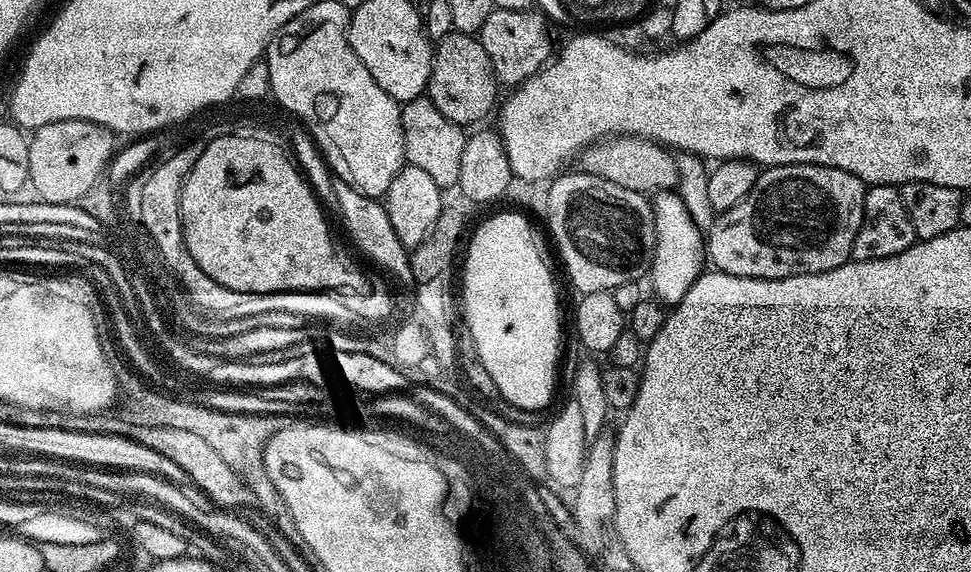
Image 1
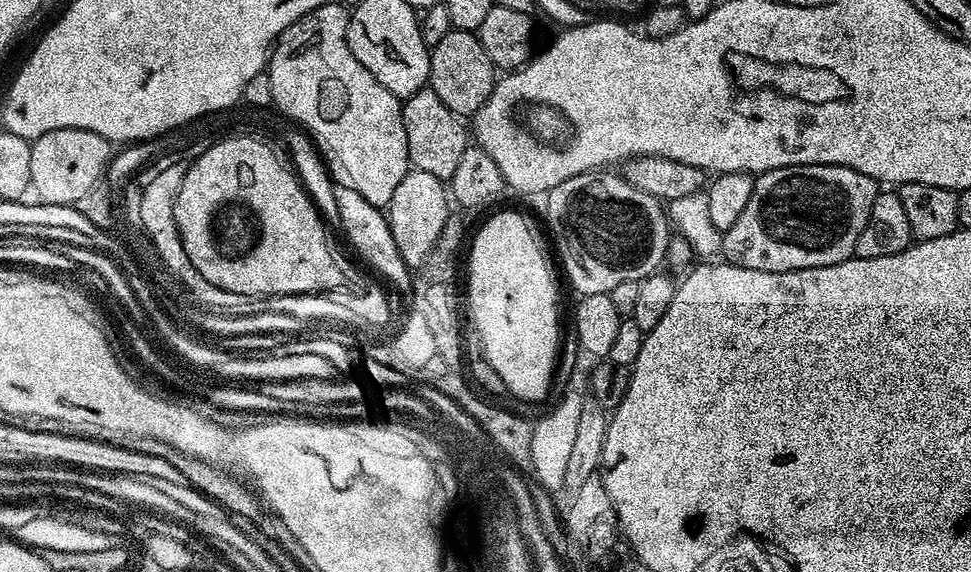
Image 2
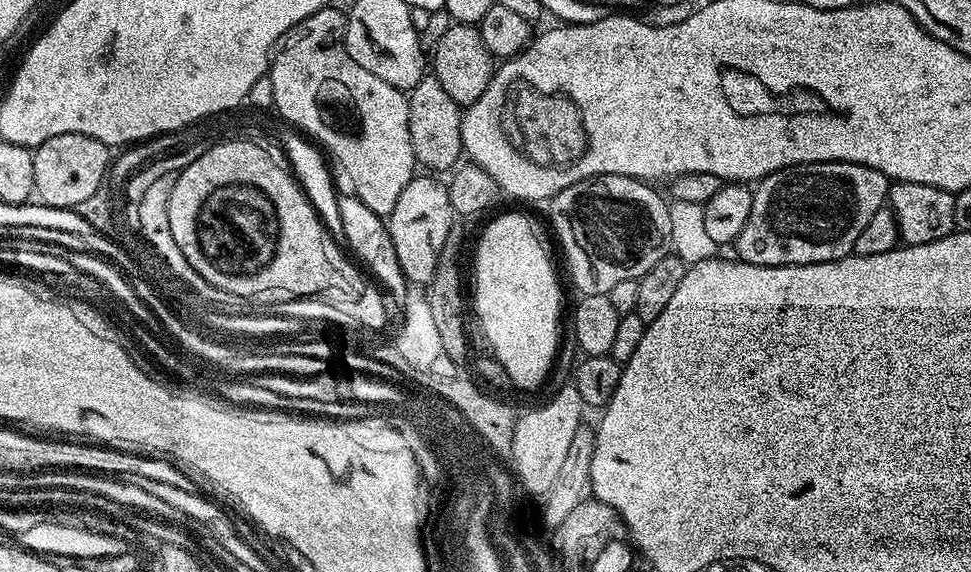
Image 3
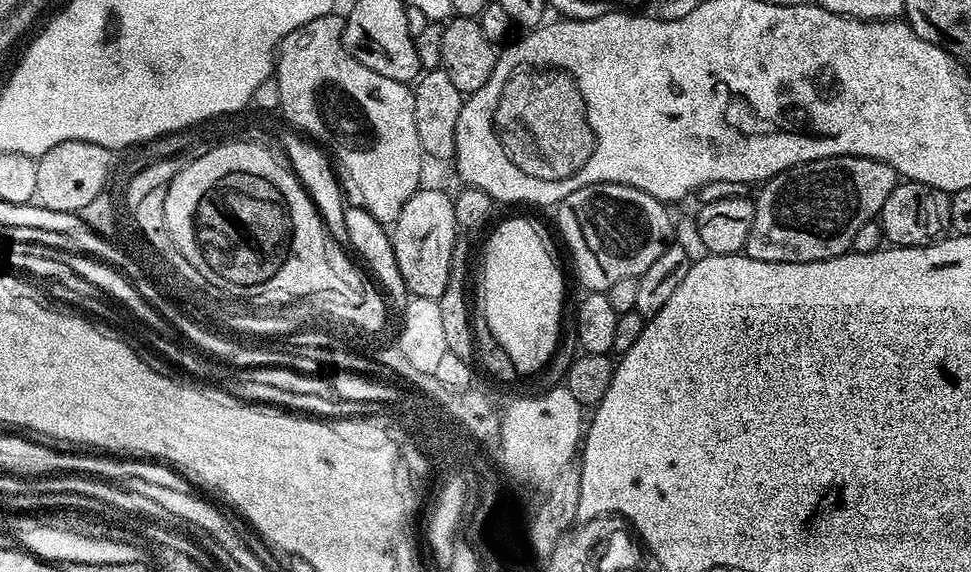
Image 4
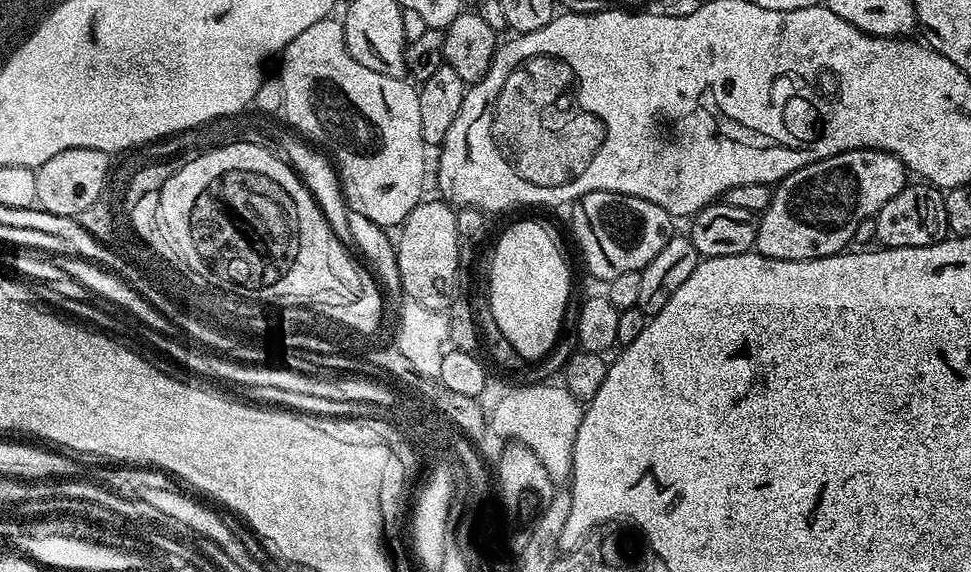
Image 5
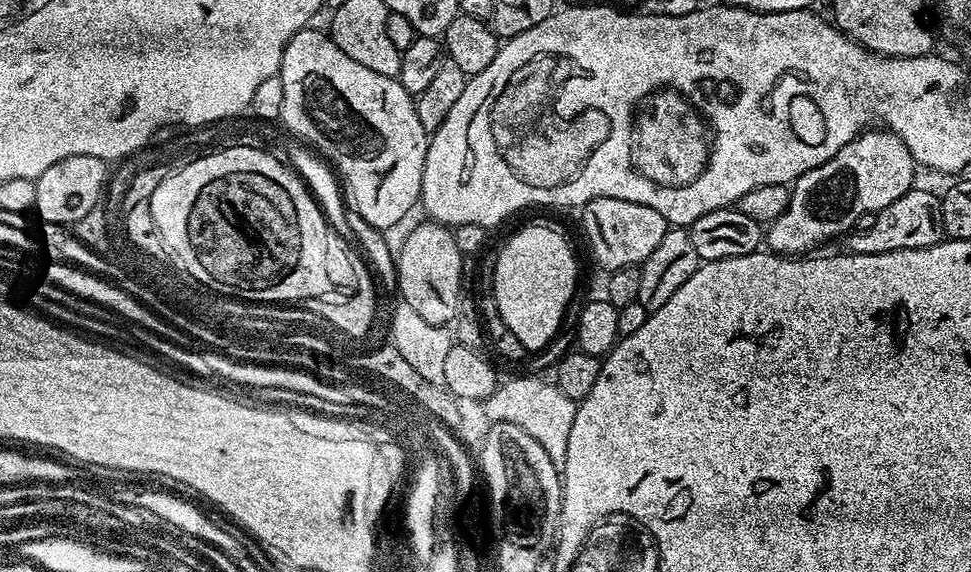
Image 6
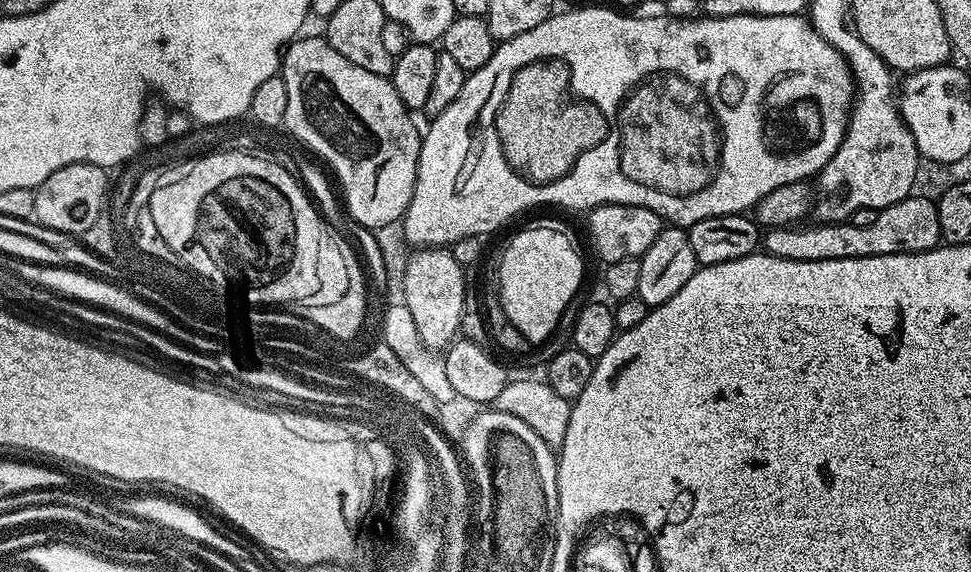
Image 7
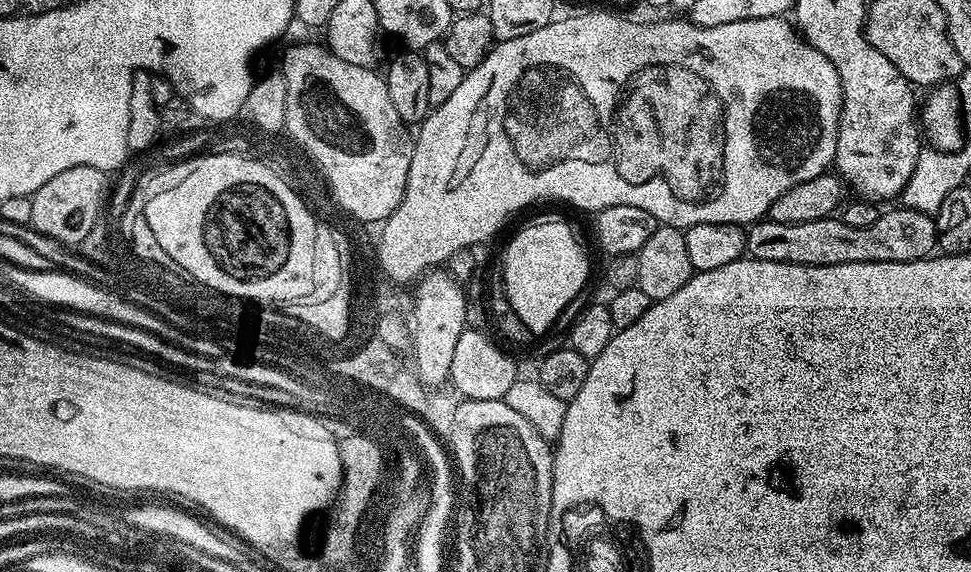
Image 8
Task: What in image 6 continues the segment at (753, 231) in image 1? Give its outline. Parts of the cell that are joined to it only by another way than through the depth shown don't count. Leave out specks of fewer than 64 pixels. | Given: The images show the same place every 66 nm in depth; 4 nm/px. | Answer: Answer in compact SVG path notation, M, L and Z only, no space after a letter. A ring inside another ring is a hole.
M887 130L861 132L850 142L846 142L846 146L842 146L842 150L834 154L834 158L822 162L822 166L802 174L795 180L788 193L786 210L782 210L782 214L774 223L767 225L767 247L773 253L793 258L815 253L819 244L824 244L835 236L843 237L851 233L862 214L880 212L890 206L890 202L902 198L902 194L906 194L917 183L916 172L918 173L916 159L910 154L910 150L906 150L906 142L902 142L900 136L895 136Z

